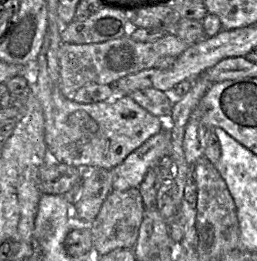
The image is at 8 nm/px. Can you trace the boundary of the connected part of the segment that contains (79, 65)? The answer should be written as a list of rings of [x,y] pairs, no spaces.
[[[168,33],[154,42],[137,42],[126,35],[101,43],[72,44],[62,42],[59,47],[60,89],[64,96],[72,97],[81,87],[96,83],[113,85],[120,78],[154,68],[161,58],[179,56],[189,45],[175,33]]]

